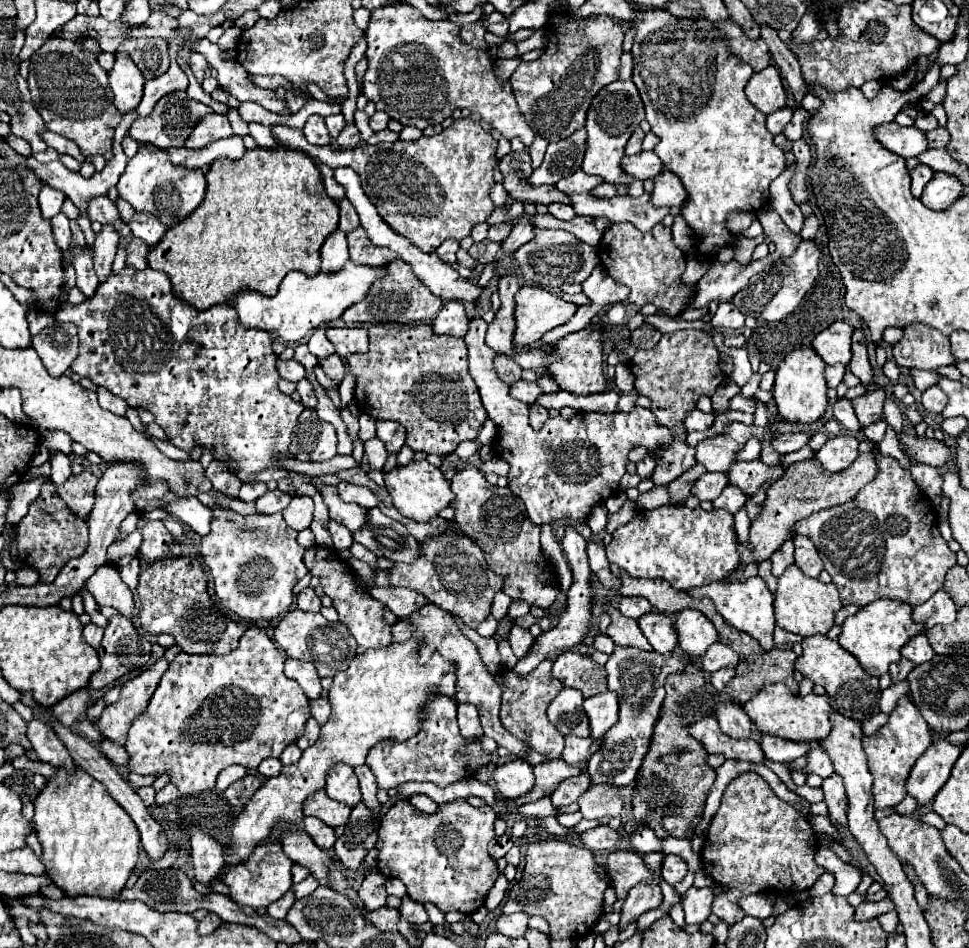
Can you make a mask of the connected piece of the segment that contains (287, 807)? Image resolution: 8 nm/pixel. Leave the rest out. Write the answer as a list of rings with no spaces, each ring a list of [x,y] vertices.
[[[413,638],[355,656],[349,668],[339,672],[333,680],[333,686],[329,690],[331,716],[321,726],[317,742],[311,748],[303,750],[303,756],[297,764],[283,766],[279,776],[269,778],[235,818],[235,824],[229,832],[227,864],[223,872],[243,862],[257,844],[269,838],[273,826],[277,826],[279,822],[301,824],[303,802],[311,794],[325,790],[325,778],[335,762],[345,762],[355,768],[359,764],[365,764],[369,748],[375,746],[379,740],[411,738],[419,730],[419,708],[425,704],[429,690],[439,690],[445,696],[453,696],[455,666],[439,654],[433,654],[427,664],[419,664],[417,644]]]

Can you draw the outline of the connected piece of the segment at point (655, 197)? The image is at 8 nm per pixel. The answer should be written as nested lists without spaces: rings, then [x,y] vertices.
[[[663,170],[663,174],[657,174],[655,178],[655,186],[651,192],[651,204],[653,206],[681,206],[685,202],[685,188],[679,182],[679,178],[675,178],[675,174],[671,174],[669,170]]]

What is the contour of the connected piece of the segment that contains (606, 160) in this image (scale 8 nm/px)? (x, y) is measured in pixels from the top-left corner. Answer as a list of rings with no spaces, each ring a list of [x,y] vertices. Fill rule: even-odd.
[[[615,80],[615,84],[605,86],[593,98],[593,102],[587,110],[587,122],[585,122],[587,150],[585,150],[585,160],[581,166],[583,172],[597,174],[605,182],[627,184],[631,188],[629,196],[641,196],[643,194],[643,182],[627,176],[619,166],[619,162],[623,158],[625,144],[627,144],[629,136],[633,134],[633,130],[641,124],[641,120],[645,120],[645,110],[643,110],[641,98],[639,98],[639,90],[635,90],[635,84],[631,80]]]

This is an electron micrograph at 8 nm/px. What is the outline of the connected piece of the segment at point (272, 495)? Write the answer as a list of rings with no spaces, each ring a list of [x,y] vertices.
[[[273,490],[273,492],[265,492],[261,498],[255,500],[255,508],[261,514],[275,514],[275,512],[283,512],[291,502],[291,496],[287,492],[281,490]]]

